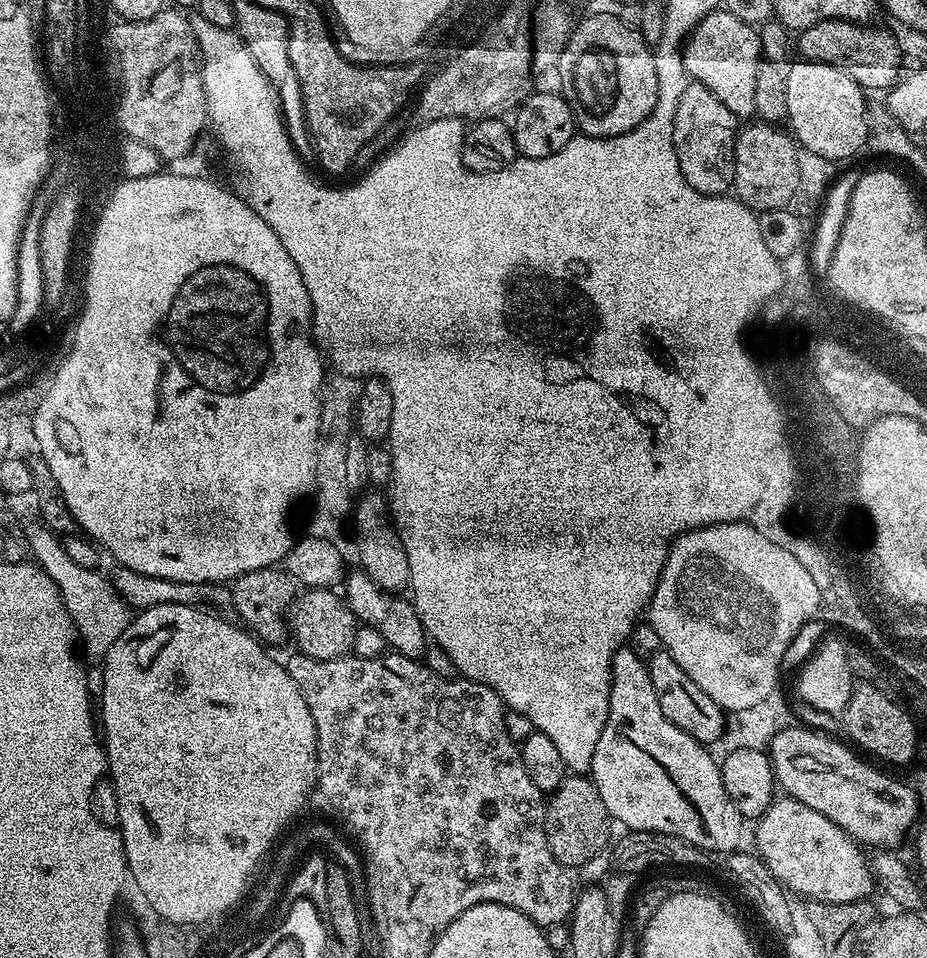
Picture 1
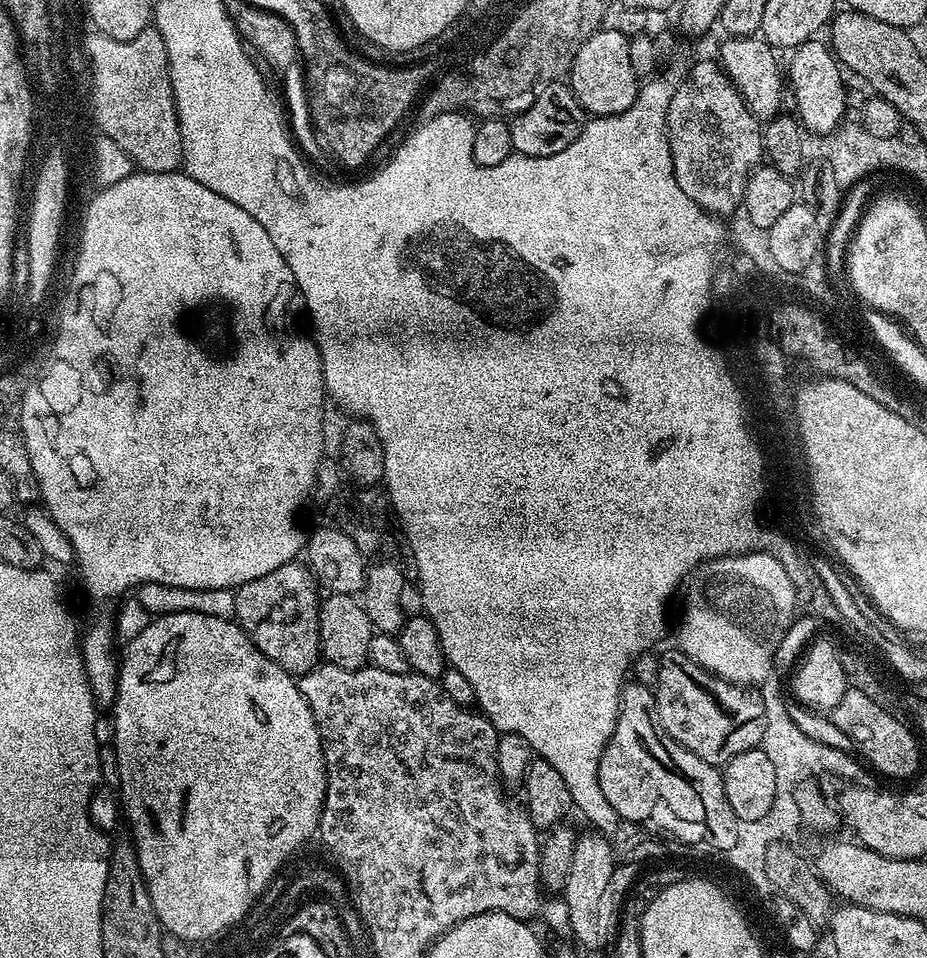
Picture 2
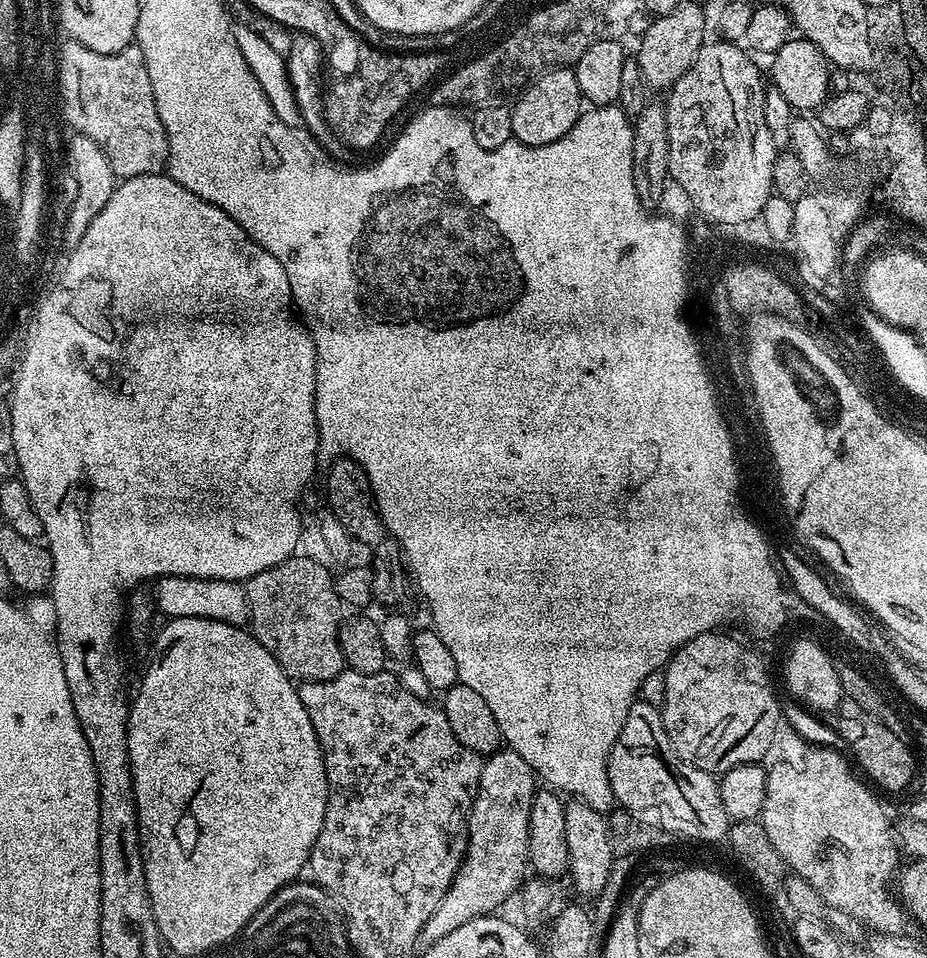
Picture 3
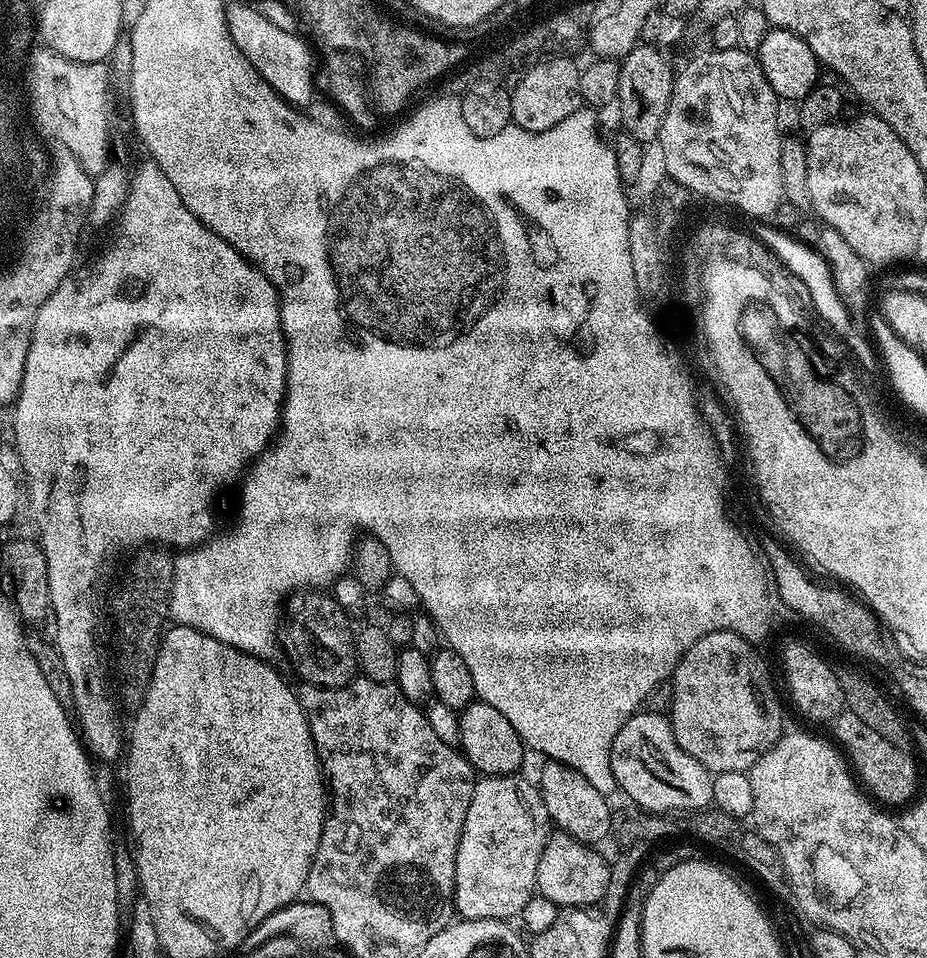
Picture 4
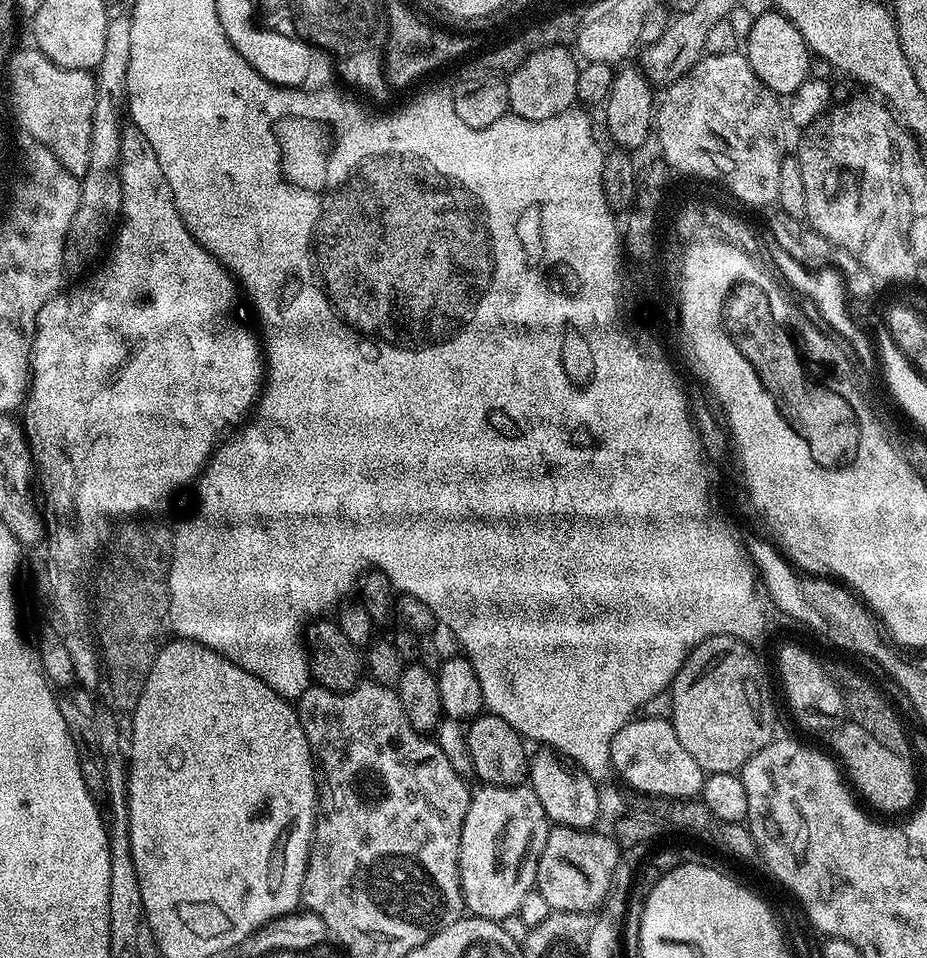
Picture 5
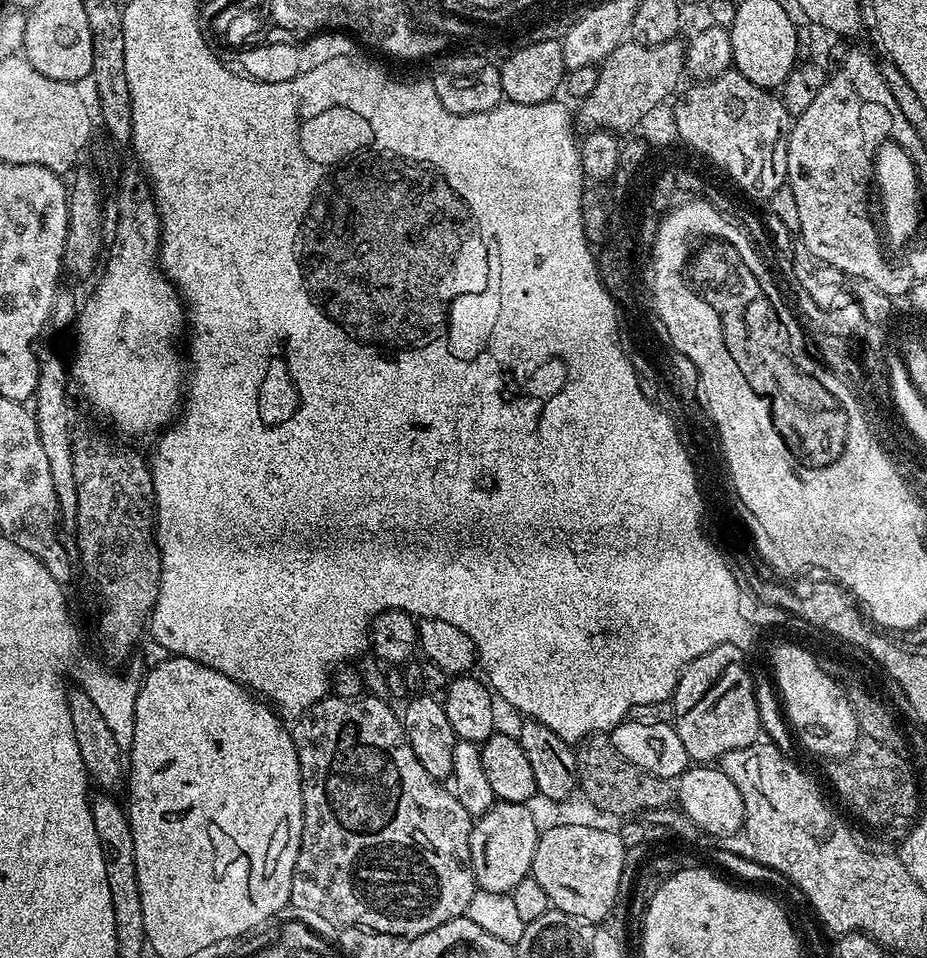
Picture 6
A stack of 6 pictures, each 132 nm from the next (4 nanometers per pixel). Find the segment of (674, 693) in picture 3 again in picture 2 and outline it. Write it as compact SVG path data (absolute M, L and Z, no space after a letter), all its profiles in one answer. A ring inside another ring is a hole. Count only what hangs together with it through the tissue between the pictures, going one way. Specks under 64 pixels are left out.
M673 650L660 656L655 686L656 713L660 725L690 754L717 766L728 763L734 754L757 747L763 738L763 702L751 687L731 684L707 672L685 652Z

